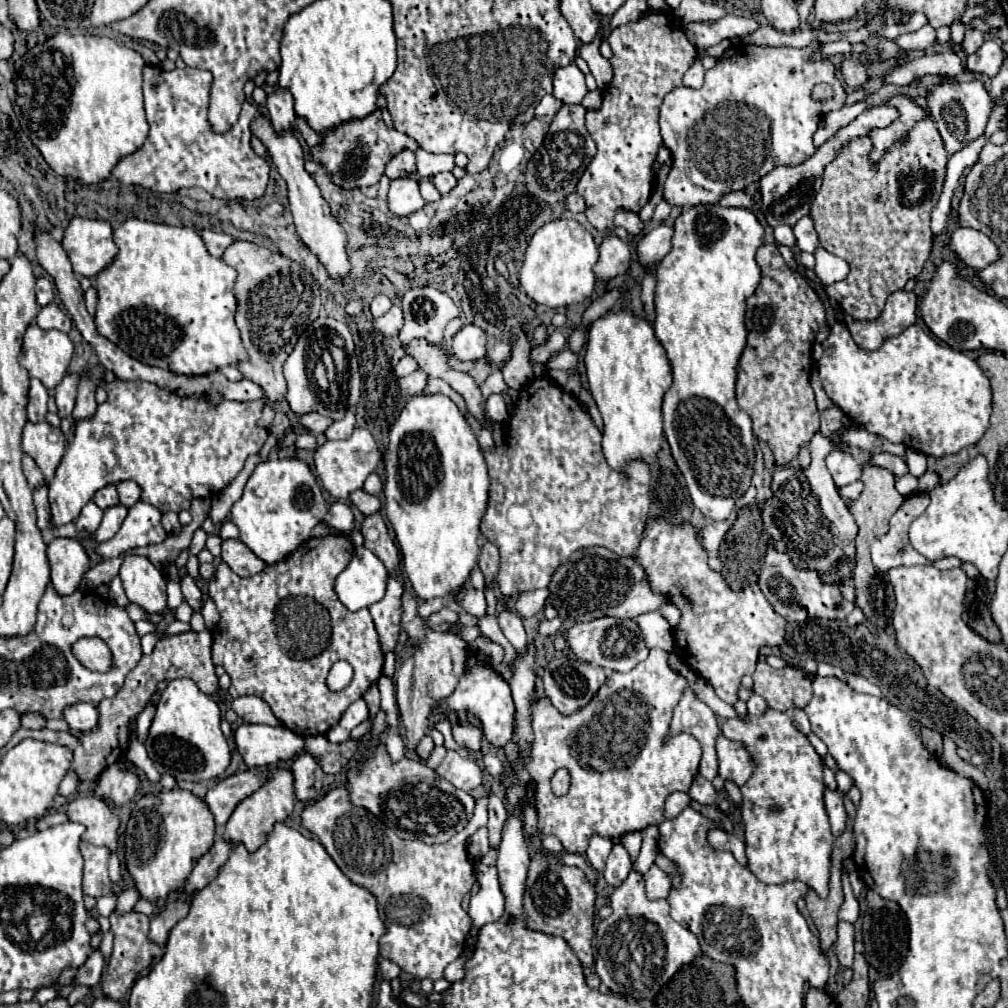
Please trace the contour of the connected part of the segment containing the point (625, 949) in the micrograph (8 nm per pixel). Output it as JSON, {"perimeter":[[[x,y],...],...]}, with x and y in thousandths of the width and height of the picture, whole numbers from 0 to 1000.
{"perimeter":[[[625,865],[617,879],[605,887],[607,909],[591,919],[589,929],[589,962],[605,984],[629,992],[645,992],[653,982],[677,960],[688,954],[694,946],[694,937],[677,917],[667,913],[661,893],[643,893],[639,885],[639,871]]]}

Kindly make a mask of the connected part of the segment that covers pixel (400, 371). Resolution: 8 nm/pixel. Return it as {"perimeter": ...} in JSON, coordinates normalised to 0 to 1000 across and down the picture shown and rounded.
{"perimeter":[[[403,353],[403,355],[399,355],[395,361],[393,361],[393,373],[395,375],[399,375],[399,373],[403,373],[403,371],[407,371],[407,369],[411,369],[415,365],[415,361],[407,355],[407,353]]]}

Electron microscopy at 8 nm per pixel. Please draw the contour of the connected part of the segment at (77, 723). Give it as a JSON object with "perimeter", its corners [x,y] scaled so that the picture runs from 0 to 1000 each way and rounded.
{"perimeter":[[[77,696],[73,700],[65,700],[62,710],[71,724],[87,726],[97,718],[97,706],[89,696]]]}

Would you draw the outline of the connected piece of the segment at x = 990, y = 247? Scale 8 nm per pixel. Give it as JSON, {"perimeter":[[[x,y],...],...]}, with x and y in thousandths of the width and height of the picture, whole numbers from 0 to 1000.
{"perimeter":[[[948,226],[942,232],[940,238],[940,248],[956,262],[956,266],[966,266],[974,268],[980,262],[990,258],[990,246],[984,242],[984,238],[966,228],[966,226]]]}

